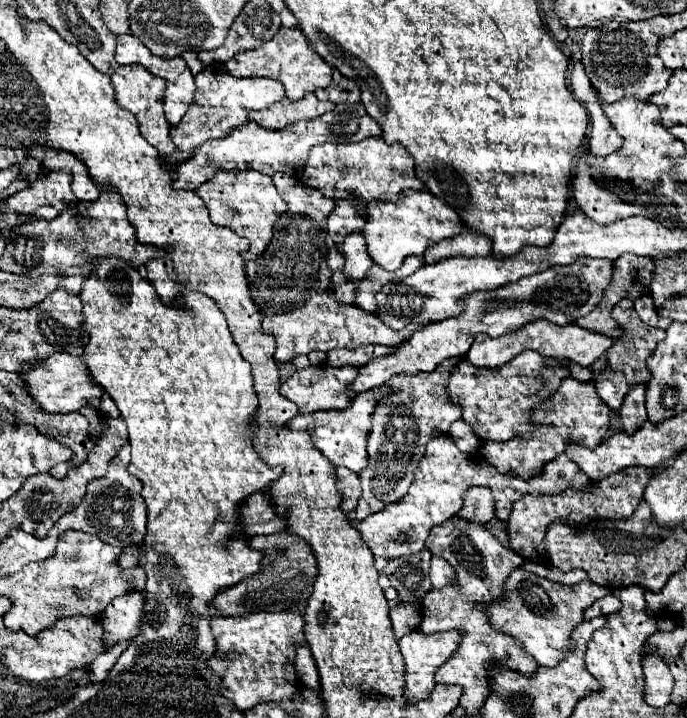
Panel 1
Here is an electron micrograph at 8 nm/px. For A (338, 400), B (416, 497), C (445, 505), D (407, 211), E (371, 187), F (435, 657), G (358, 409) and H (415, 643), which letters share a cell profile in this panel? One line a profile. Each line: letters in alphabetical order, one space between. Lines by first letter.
A
B C
D
E
F H
G

